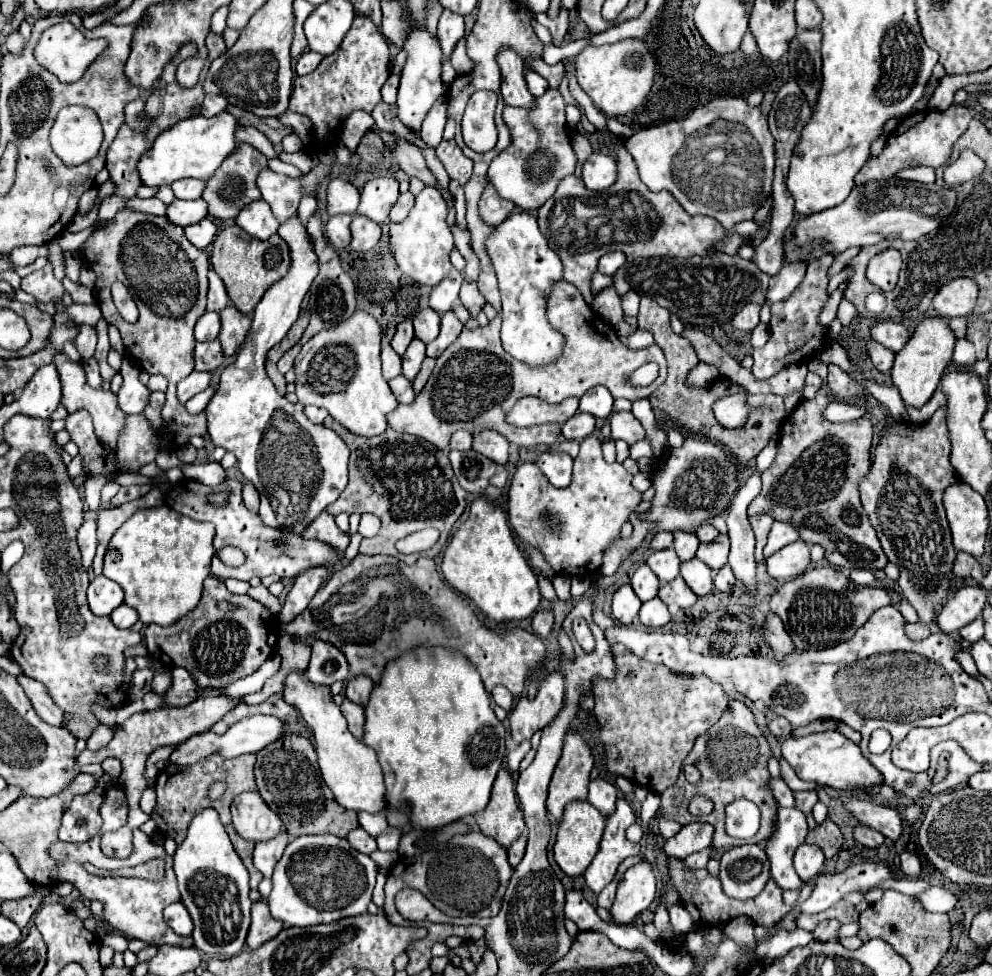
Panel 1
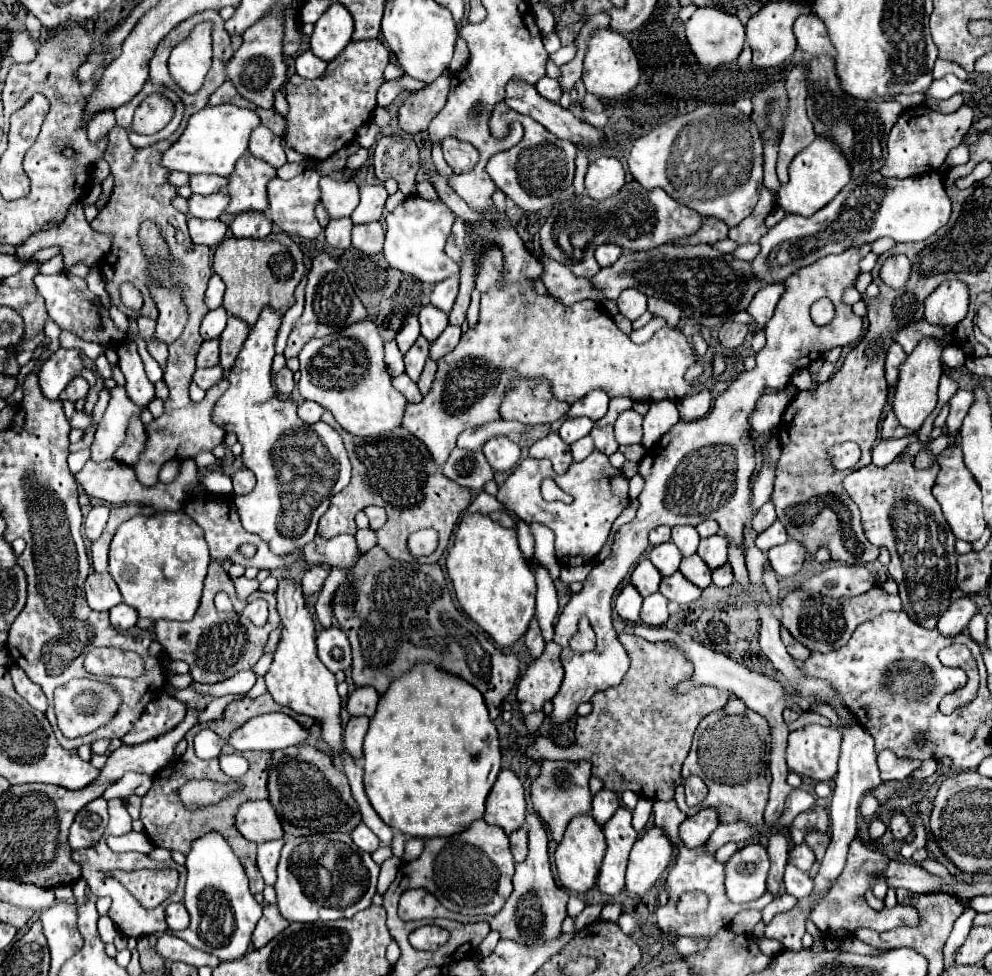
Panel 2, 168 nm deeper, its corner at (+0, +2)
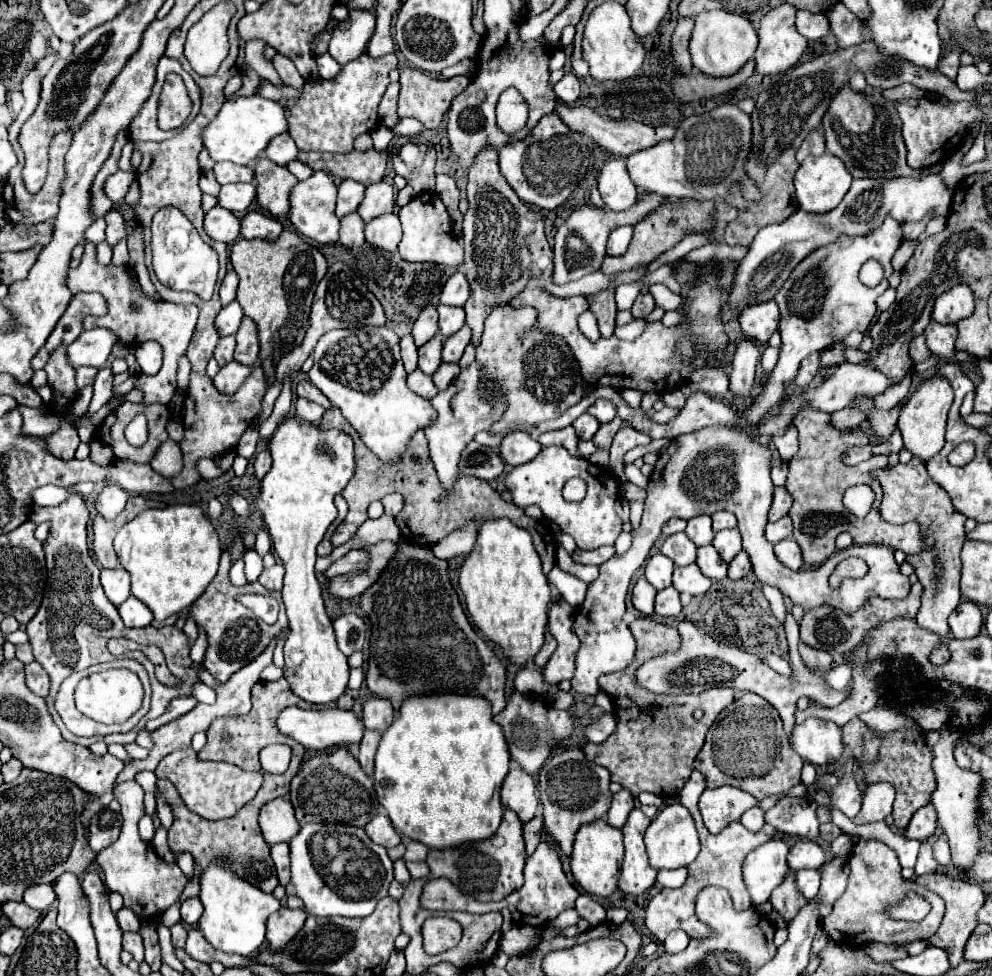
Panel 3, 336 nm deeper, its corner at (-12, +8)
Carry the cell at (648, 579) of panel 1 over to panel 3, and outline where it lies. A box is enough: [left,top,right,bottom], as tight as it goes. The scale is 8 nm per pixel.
[645,553,673,589]

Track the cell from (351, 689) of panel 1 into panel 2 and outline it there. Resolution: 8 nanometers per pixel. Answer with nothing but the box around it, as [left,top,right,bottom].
[347,687,379,717]

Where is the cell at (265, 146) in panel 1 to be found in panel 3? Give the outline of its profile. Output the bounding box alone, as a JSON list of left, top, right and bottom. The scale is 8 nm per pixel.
[265,133,299,165]

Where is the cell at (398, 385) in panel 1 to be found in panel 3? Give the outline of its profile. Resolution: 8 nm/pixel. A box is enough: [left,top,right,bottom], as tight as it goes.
[407,369,437,399]

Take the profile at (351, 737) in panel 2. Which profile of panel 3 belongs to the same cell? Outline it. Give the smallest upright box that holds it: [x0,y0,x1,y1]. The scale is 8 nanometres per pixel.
[357,729,381,775]

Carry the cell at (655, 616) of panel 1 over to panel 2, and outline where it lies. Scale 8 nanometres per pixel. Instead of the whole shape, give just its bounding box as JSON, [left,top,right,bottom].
[641,591,667,627]

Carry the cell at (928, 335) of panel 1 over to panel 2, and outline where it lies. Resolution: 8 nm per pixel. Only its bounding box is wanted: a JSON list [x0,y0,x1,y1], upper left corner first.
[893,339,943,433]

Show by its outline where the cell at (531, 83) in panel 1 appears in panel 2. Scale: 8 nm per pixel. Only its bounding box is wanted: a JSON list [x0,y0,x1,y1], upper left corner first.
[535,77,563,101]

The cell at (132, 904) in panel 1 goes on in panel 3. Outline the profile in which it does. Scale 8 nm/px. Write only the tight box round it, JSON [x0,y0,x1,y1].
[97,781,187,921]

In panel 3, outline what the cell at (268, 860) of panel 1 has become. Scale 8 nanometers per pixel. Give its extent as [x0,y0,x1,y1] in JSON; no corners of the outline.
[271,843,289,885]

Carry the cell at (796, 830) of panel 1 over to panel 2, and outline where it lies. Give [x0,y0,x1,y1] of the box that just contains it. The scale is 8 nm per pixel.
[785,865,813,899]

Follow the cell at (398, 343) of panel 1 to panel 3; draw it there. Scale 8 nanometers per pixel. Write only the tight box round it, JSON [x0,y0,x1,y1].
[413,305,437,347]

